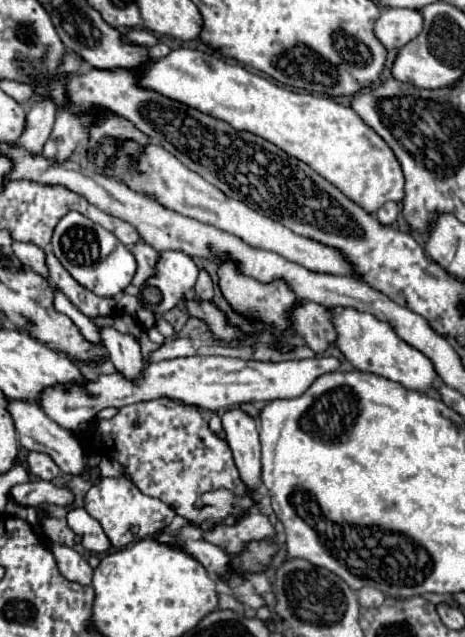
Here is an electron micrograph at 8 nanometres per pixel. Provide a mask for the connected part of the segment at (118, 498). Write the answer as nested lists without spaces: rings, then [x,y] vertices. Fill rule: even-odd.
[[[120,476],[120,478],[102,478],[100,484],[92,486],[90,492],[86,494],[84,506],[86,506],[86,512],[102,524],[104,532],[108,534],[108,538],[112,540],[112,546],[116,550],[124,548],[128,544],[134,544],[138,540],[156,536],[176,516],[176,512],[168,504],[164,504],[158,498],[142,494],[124,476]]]

